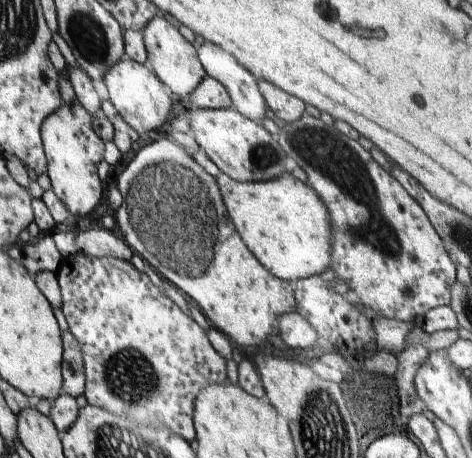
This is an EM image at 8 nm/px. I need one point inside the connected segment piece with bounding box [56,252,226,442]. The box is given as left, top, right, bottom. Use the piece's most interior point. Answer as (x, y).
(138, 347)

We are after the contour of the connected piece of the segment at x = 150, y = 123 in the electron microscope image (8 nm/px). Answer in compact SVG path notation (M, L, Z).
M130 57L124 58L123 61L116 62L111 69L107 70L103 81L108 89L109 101L128 126L131 126L138 134L152 132L152 130L160 132L162 124L170 120L168 114L172 110L172 98L164 90L156 73L147 64L140 64Z

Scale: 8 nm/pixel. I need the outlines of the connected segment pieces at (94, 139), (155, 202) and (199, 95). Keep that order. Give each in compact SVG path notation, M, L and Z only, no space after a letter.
M78 100L70 105L64 102L64 106L43 122L42 137L51 189L74 216L88 216L102 200L102 184L97 168L104 158L104 141L94 132L87 108Z
M171 137L160 138L160 140L152 142L152 144L140 147L138 152L135 152L134 158L132 158L131 162L126 166L124 172L118 174L118 190L123 193L123 202L122 206L120 206L120 210L116 212L116 218L118 218L118 226L120 226L120 232L122 232L122 236L126 238L126 242L128 242L130 246L136 246L136 252L140 250L138 254L142 254L142 258L146 258L146 260L158 270L158 274L163 279L173 282L184 294L188 294L188 296L202 308L201 312L205 315L208 322L220 330L220 332L223 332L225 336L229 337L233 346L238 348L258 348L258 346L262 346L266 340L268 341L268 337L278 334L280 314L288 314L288 312L294 311L296 306L295 292L292 292L292 286L288 284L288 281L278 280L278 277L273 275L271 271L252 254L251 249L243 241L239 231L236 230L231 215L228 214L227 205L223 201L219 183L190 156L189 150L186 150Z
M212 76L206 78L196 86L196 90L190 93L192 108L222 109L232 106L232 100L228 90Z

